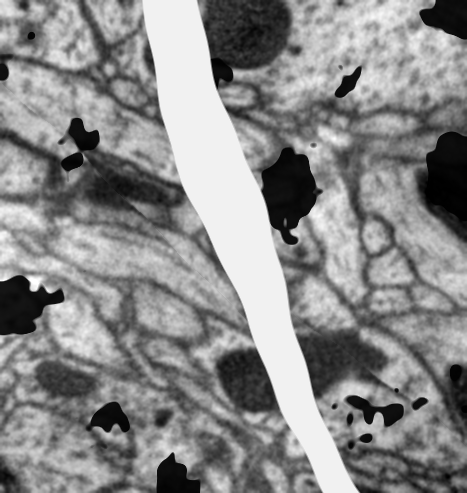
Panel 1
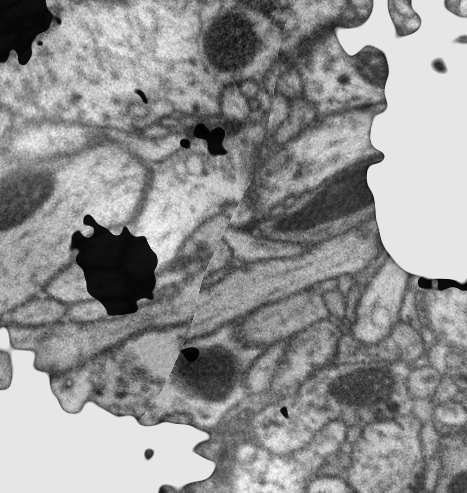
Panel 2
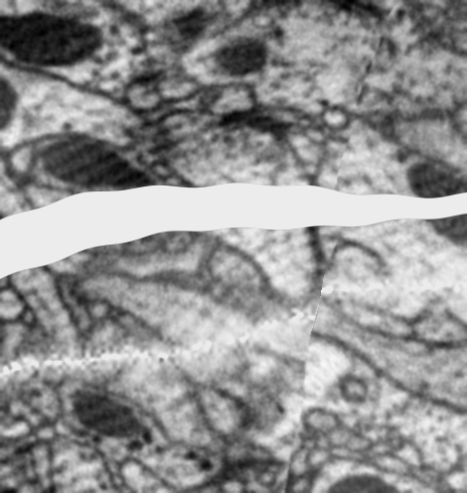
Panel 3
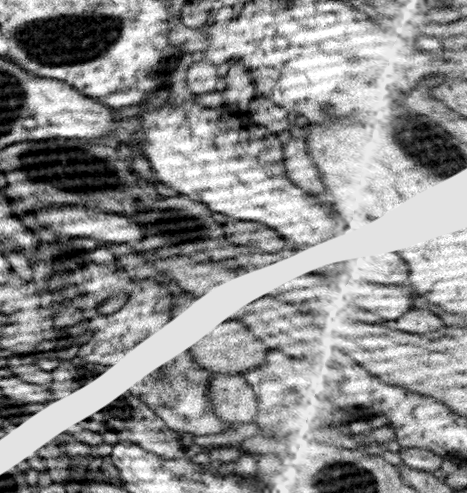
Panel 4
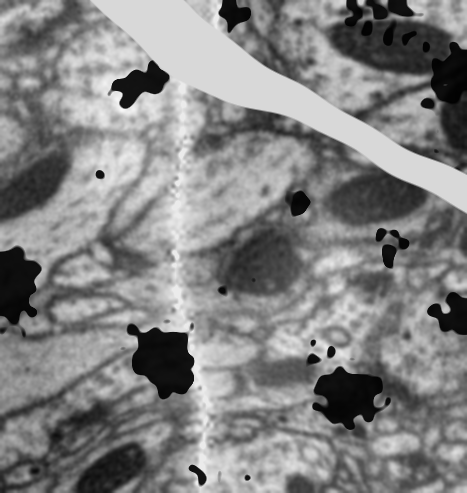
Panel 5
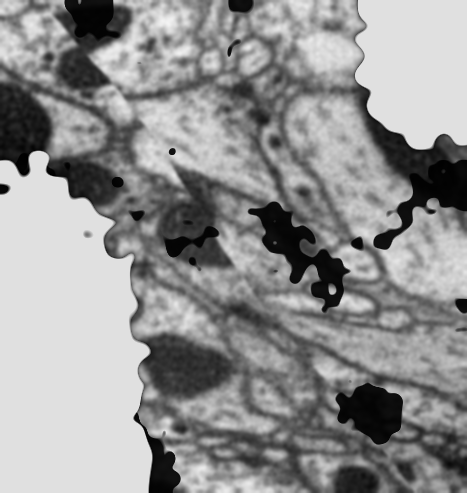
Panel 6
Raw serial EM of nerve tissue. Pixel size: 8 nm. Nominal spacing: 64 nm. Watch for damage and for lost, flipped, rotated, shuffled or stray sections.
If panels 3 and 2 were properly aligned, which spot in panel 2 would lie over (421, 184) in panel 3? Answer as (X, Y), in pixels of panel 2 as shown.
(47, 183)

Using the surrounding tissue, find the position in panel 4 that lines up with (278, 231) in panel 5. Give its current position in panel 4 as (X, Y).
(161, 203)

